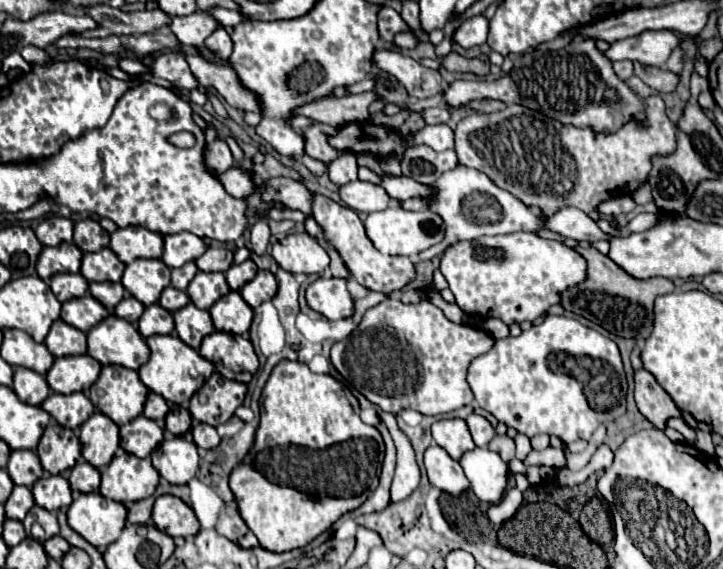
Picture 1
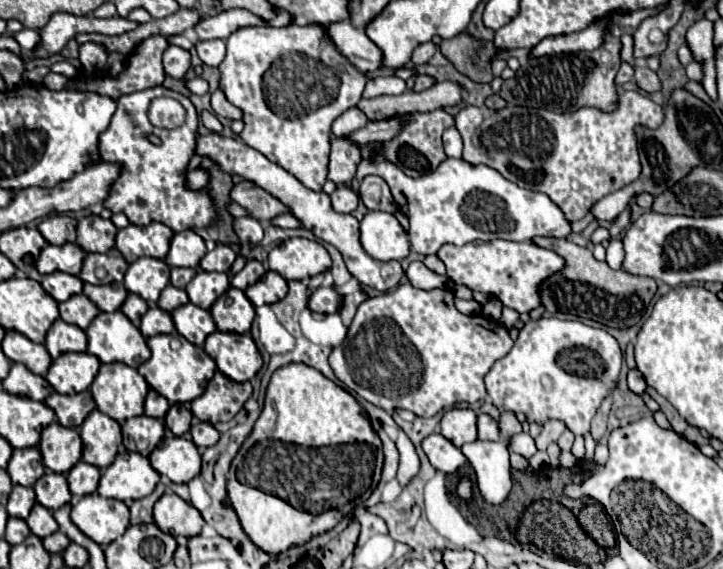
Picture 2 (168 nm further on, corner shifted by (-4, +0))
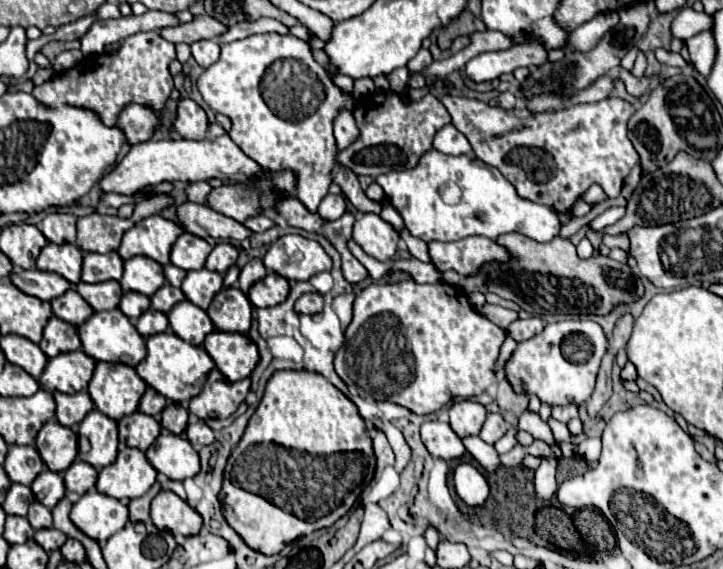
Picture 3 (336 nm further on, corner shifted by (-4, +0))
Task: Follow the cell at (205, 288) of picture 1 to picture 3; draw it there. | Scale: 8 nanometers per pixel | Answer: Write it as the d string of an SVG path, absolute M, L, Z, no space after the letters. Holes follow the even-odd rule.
M199 269L199 271L189 271L185 275L181 291L191 303L195 303L201 309L207 309L211 299L221 291L221 287L223 287L223 277L217 271Z

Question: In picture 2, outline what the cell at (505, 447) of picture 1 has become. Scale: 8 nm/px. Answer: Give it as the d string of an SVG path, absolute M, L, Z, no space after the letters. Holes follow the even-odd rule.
M501 413L499 429L501 429L501 437L503 437L505 443L509 443L513 435L521 433L521 425L519 425L519 421L515 419L515 413Z

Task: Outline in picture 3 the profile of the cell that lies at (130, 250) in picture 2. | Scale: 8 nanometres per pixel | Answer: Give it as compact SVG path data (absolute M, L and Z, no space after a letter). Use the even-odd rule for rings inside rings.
M161 215L145 217L123 235L119 255L123 259L145 255L161 265L167 265L171 247L181 233L183 233L183 227L179 227L177 223Z

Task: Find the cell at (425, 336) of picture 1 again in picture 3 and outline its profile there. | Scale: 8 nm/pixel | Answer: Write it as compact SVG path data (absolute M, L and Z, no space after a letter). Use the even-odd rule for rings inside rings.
M407 279L407 281L399 281L399 283L373 283L369 287L365 287L361 291L361 295L355 299L353 303L353 321L349 323L347 331L345 331L345 355L341 355L341 359L335 359L335 371L337 375L349 385L349 387L361 387L363 391L367 391L375 401L391 401L391 403L397 403L397 405L403 405L407 409L411 409L413 413L417 415L427 415L427 413L433 413L437 409L441 409L443 405L451 403L453 399L471 399L475 395L481 395L489 385L495 385L497 383L497 377L495 377L495 361L499 357L499 349L505 341L507 333L491 323L487 317L483 317L481 313L477 313L469 301L467 301L467 295L461 293L461 289L453 287L453 285L419 285L415 283L413 279ZM401 337L407 339L407 347L401 351Z

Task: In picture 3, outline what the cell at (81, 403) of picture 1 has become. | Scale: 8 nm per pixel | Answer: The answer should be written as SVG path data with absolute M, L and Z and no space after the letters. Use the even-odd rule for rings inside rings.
M87 391L81 393L53 393L55 403L57 403L57 421L65 427L75 427L83 421L83 417L93 409L93 399L89 397Z

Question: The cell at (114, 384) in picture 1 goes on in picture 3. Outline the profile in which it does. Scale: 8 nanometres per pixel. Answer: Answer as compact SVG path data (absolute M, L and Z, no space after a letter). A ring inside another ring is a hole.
M97 361L95 373L89 381L89 395L95 409L115 421L137 411L145 389L147 385L137 371L123 363Z

